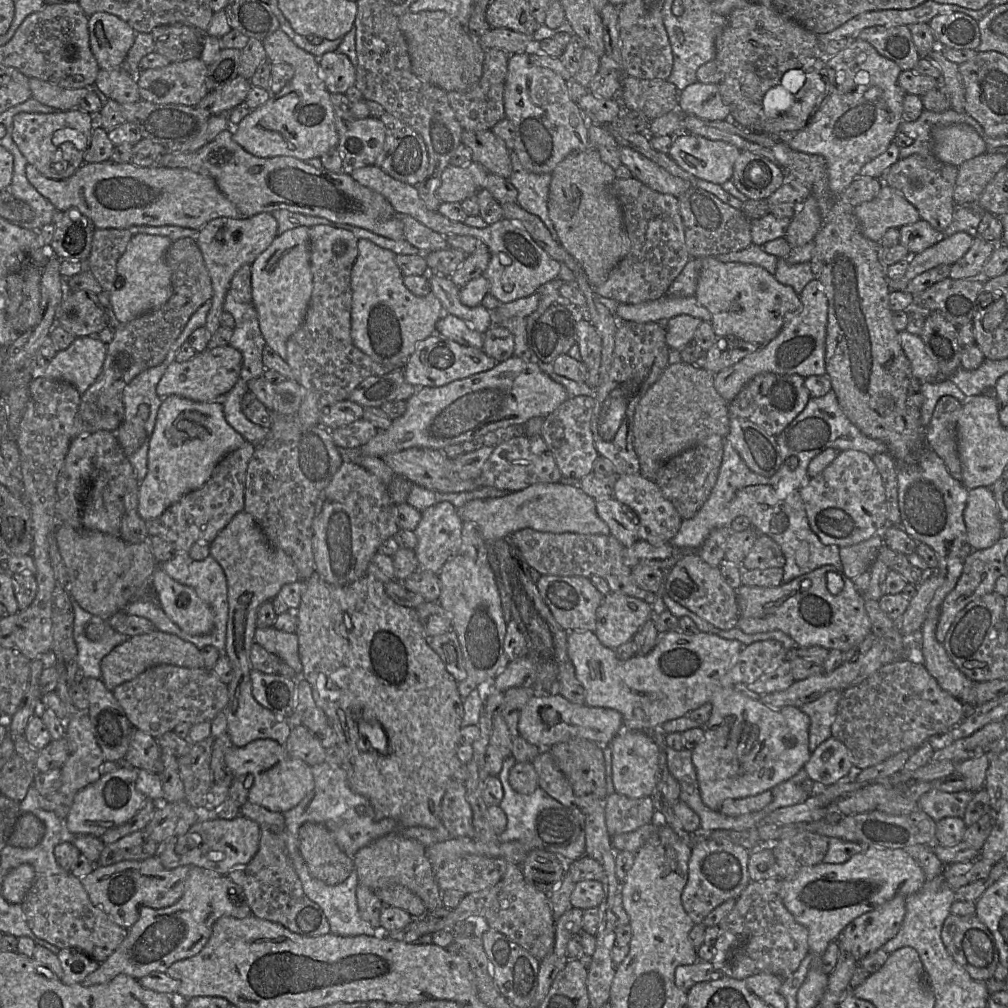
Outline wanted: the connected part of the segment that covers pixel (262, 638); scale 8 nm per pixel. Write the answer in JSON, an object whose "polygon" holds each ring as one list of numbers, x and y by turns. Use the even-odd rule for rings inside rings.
{"polygon":[[273,626,256,628,255,642,268,652,277,655,298,674,302,674,302,663,298,652,298,636,296,633,280,631]]}

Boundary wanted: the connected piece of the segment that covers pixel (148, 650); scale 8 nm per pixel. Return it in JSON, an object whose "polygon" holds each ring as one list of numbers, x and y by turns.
{"polygon":[[155,629,152,632,131,636,125,642,114,647,101,660,101,681,109,691,127,682,146,669,160,664,187,668,204,668,205,662,201,651,192,643,178,636]]}

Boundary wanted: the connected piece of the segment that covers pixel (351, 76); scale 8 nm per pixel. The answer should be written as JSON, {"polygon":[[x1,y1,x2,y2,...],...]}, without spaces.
{"polygon":[[326,52,318,58,321,75,330,93,345,94,356,83,356,67,347,55]]}

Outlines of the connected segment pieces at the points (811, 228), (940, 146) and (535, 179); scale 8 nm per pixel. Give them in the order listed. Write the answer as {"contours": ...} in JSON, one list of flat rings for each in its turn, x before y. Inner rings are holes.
{"contours":[[[809,196,797,208,791,219,785,239,791,247,799,247,812,241,823,223,818,201]],[[966,124,936,127,932,140,934,156,939,161,956,167,987,152,983,138]],[[510,151,512,172,510,182,518,191,517,203,527,212,539,217,550,231,554,240,559,239,548,213,548,195,551,174,536,174,526,170,516,152]]]}

